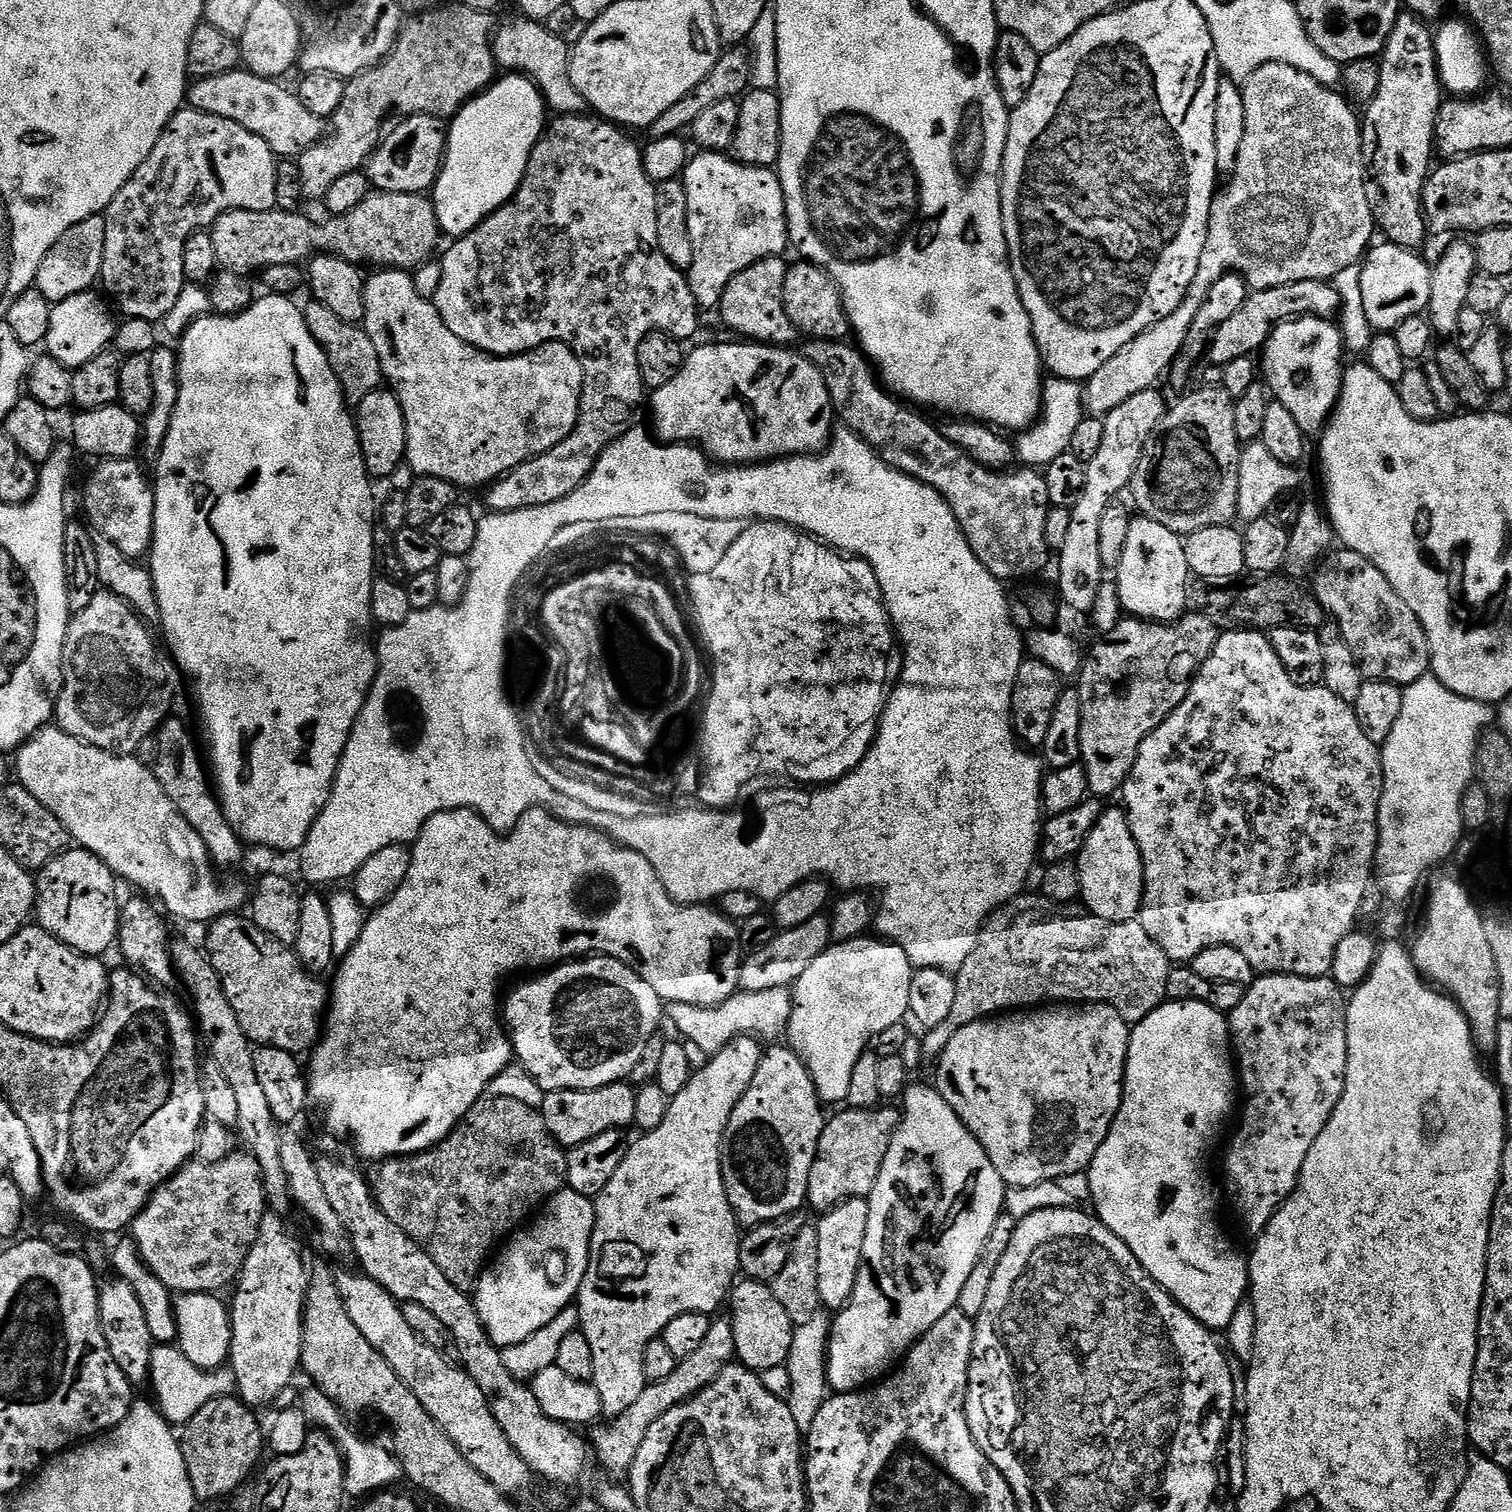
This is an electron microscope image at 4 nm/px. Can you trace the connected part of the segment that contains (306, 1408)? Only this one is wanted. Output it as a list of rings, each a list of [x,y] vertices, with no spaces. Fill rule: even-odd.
[[[308,1386],[308,1389],[300,1396],[298,1407],[304,1413],[309,1425],[327,1432],[340,1448],[340,1453],[344,1456],[344,1491],[349,1497],[364,1495],[367,1497],[369,1494],[379,1493],[395,1485],[392,1483],[396,1479],[398,1481],[401,1479],[400,1463],[397,1462],[395,1455],[385,1445],[384,1449],[382,1445],[375,1444],[372,1440],[363,1440],[348,1425],[351,1423],[341,1415],[336,1405],[324,1395],[321,1388]]]

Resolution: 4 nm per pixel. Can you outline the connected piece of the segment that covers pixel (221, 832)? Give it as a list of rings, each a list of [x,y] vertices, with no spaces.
[[[169,718],[156,729],[155,740],[154,771],[162,790],[166,790],[166,798],[170,798],[182,818],[186,818],[186,822],[194,826],[198,838],[202,838],[202,842],[206,844],[208,856],[217,869],[234,867],[243,858],[246,848],[220,808],[219,799],[214,795],[214,788],[202,759],[201,749],[200,752],[196,749],[196,740],[192,737],[191,730],[182,721]]]

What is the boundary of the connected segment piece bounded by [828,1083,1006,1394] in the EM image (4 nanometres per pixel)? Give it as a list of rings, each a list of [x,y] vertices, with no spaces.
[[[913,1083],[902,1097],[900,1124],[892,1135],[890,1150],[886,1150],[878,1182],[866,1197],[870,1210],[864,1243],[867,1270],[860,1271],[854,1294],[847,1306],[839,1309],[840,1317],[831,1321],[828,1387],[833,1393],[858,1392],[875,1385],[942,1314],[956,1307],[958,1294],[962,1294],[962,1286],[966,1286],[966,1278],[970,1278],[994,1222],[1004,1212],[1005,1191],[1005,1182],[982,1143],[968,1131],[938,1088]]]

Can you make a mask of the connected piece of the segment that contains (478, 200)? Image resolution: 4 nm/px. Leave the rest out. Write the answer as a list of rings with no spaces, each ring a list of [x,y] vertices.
[[[504,74],[480,95],[461,106],[460,111],[451,117],[444,165],[441,166],[436,186],[430,193],[431,202],[436,207],[440,231],[445,237],[459,238],[466,235],[486,217],[494,214],[494,210],[512,199],[526,174],[530,154],[546,131],[544,112],[546,113],[544,95],[536,89],[535,82],[519,74]]]

